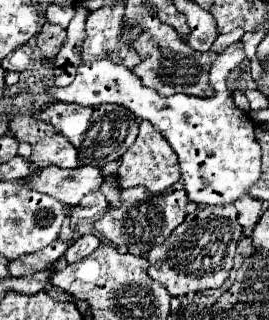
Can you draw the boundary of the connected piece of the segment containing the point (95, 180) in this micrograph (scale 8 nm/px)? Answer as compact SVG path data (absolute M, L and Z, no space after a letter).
M50 166L32 172L26 180L36 192L48 194L66 206L78 206L86 194L100 190L104 176L98 166L80 166L74 170Z

